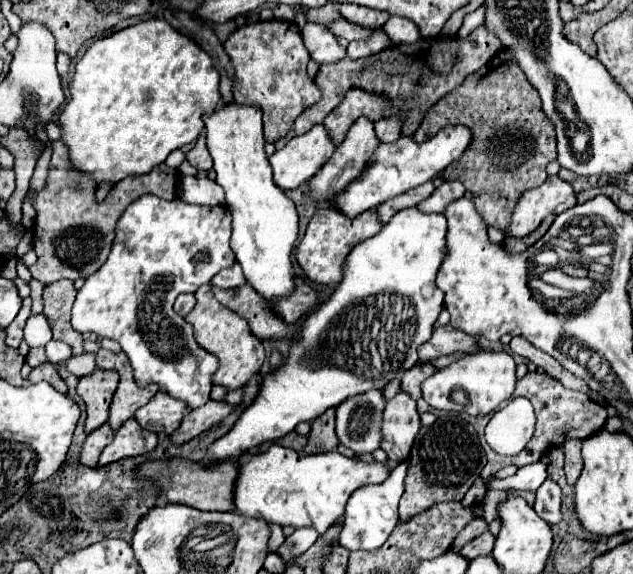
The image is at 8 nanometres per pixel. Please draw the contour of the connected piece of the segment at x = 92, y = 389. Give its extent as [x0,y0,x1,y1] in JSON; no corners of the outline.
[78,368,120,432]

